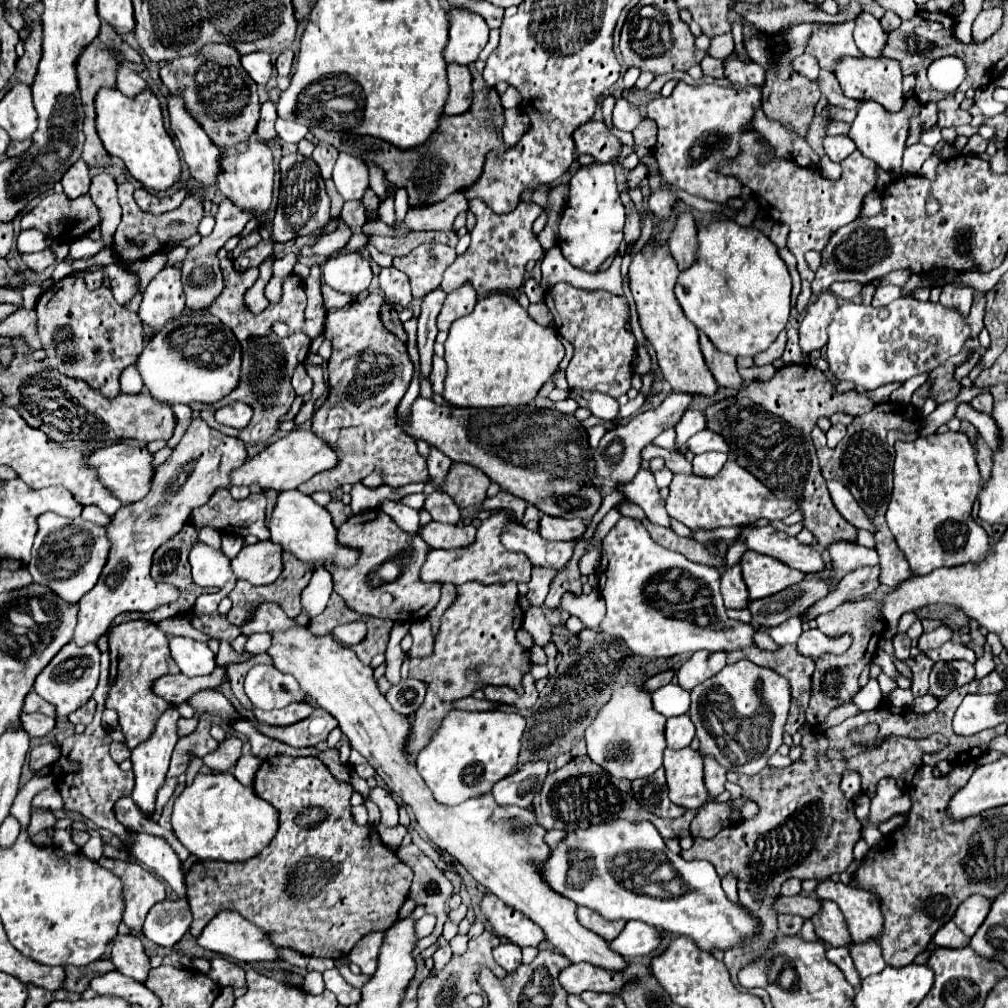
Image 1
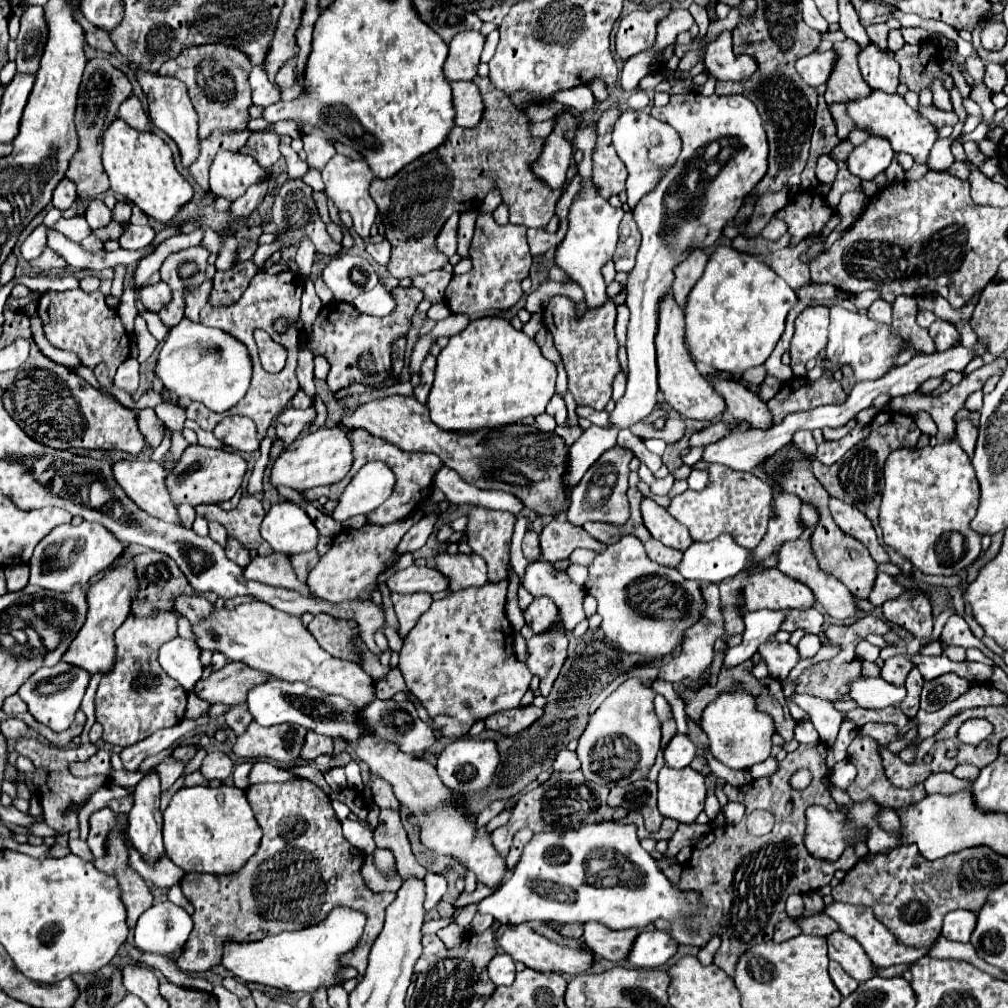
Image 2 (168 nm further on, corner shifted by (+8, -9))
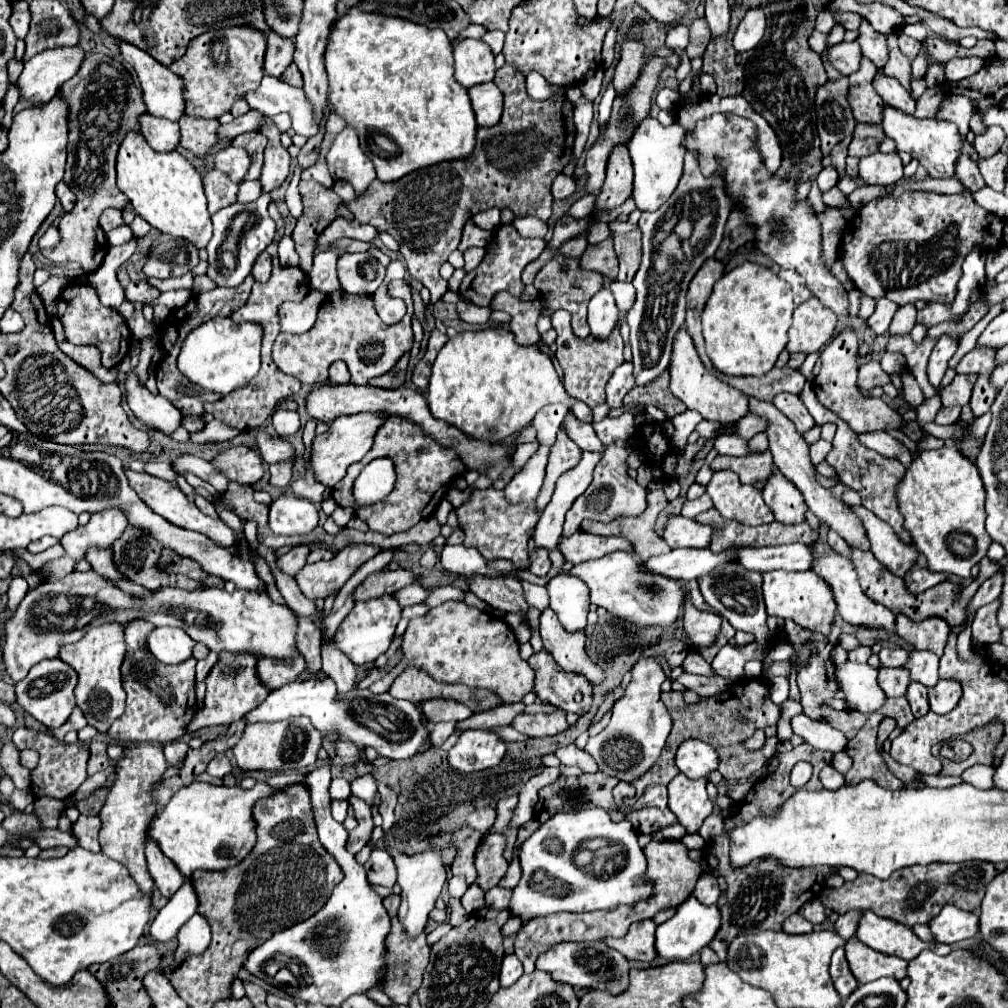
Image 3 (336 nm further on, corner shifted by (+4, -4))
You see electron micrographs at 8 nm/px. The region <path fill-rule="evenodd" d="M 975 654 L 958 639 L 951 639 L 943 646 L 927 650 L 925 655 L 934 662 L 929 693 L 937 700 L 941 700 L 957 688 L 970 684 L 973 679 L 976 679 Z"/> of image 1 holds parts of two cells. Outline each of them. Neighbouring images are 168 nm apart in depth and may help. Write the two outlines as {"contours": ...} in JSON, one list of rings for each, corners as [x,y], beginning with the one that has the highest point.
{"contours":[[[[951,639],[951,641],[946,642],[943,646],[932,648],[932,650],[927,650],[927,652],[925,652],[925,655],[934,663],[940,661],[950,662],[951,660],[963,660],[973,665],[977,660],[975,654],[976,653],[973,652],[971,648],[964,646],[958,639]]],[[[963,660],[934,663],[930,675],[930,690],[937,700],[949,696],[964,684],[970,684],[975,677],[975,666]]]]}

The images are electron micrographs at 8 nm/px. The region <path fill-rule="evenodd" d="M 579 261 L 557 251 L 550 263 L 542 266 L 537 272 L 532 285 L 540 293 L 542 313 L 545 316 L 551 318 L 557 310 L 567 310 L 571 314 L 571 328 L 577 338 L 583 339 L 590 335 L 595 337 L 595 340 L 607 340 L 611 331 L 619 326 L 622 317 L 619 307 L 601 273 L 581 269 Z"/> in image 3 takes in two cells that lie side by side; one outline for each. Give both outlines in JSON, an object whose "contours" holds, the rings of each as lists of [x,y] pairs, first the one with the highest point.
{"contours":[[[[557,251],[552,256],[550,263],[542,266],[539,272],[537,272],[532,285],[540,293],[543,303],[542,313],[551,318],[557,310],[567,310],[571,314],[573,333],[575,333],[577,338],[583,339],[590,335],[587,322],[589,301],[605,283],[600,272],[581,269],[579,261],[575,257],[562,255]]],[[[605,284],[589,301],[587,322],[590,336],[595,340],[607,340],[611,331],[619,326],[621,317],[611,289]]]]}

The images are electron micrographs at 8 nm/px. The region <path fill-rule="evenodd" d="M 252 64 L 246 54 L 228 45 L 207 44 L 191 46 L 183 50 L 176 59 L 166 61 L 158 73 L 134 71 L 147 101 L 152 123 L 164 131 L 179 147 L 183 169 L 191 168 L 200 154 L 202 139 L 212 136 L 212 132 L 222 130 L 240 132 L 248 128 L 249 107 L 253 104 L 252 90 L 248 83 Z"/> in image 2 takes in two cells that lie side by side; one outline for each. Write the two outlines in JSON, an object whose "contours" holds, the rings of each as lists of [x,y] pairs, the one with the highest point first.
{"contours":[[[[207,44],[191,46],[176,59],[161,65],[161,77],[175,77],[187,86],[189,98],[198,116],[199,138],[207,139],[212,132],[222,130],[240,132],[248,128],[249,107],[253,104],[248,83],[252,64],[246,54],[228,45]]],[[[134,71],[147,101],[152,123],[164,131],[179,147],[183,169],[191,168],[200,154],[201,138],[198,135],[198,116],[189,98],[187,86],[175,77],[161,77],[158,73]]]]}

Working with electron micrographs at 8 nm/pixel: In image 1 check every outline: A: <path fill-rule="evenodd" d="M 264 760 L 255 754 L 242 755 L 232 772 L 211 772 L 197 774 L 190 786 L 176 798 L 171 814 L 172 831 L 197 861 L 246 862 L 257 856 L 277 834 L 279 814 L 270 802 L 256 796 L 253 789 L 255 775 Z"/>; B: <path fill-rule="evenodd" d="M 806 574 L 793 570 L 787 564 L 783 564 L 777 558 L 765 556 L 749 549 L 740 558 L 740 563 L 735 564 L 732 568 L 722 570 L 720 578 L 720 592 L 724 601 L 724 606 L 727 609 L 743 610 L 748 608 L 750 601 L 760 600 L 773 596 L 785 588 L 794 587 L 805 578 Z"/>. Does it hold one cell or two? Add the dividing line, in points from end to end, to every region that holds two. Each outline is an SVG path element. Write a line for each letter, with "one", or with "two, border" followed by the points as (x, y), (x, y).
A: two, border (230, 772), (242, 783), (251, 787)
B: two, border (740, 562), (742, 579), (746, 585), (747, 595), (750, 600)

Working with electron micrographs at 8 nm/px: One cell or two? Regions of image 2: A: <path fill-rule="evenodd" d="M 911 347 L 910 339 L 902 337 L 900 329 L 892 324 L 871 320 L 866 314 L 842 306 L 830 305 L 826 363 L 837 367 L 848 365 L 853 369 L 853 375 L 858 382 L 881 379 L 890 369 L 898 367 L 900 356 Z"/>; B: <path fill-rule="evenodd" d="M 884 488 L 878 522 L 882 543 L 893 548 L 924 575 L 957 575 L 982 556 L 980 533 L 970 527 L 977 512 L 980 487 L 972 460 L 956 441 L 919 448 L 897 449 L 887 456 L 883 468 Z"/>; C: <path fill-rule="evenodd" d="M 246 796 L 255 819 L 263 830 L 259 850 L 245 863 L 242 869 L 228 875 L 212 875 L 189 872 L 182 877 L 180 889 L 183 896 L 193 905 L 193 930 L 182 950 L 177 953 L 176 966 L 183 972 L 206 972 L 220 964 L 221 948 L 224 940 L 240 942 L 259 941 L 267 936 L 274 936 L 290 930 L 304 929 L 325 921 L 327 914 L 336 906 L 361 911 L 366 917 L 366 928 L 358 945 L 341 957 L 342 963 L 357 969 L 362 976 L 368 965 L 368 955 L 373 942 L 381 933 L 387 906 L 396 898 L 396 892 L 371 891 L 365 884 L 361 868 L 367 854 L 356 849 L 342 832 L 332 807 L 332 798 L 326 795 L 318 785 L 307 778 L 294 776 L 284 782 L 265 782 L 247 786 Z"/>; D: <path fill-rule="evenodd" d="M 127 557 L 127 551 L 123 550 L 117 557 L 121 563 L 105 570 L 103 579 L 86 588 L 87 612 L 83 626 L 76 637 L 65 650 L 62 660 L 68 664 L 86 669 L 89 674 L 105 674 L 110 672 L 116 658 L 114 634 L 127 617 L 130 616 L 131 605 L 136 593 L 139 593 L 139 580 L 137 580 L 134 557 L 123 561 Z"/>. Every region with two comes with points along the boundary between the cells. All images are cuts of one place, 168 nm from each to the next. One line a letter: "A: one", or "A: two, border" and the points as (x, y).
A: one
B: one
C: one
D: one

